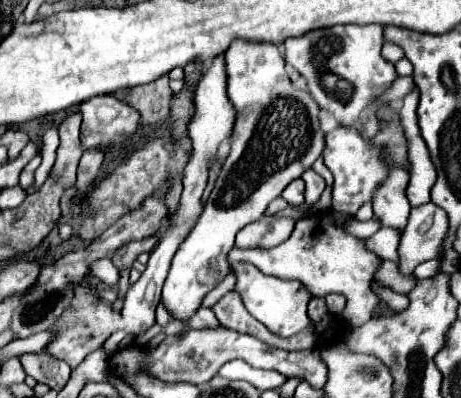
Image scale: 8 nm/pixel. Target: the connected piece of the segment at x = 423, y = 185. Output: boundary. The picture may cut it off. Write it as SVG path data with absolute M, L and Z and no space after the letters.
M413 90L411 94L405 96L403 100L403 108L399 110L401 116L401 126L405 130L405 138L409 142L409 166L411 166L411 182L407 188L407 196L411 207L417 207L423 202L431 200L431 188L437 180L437 172L435 166L431 162L429 150L425 146L425 140L421 138L419 126L417 126L417 102L419 102L419 94L417 90Z

